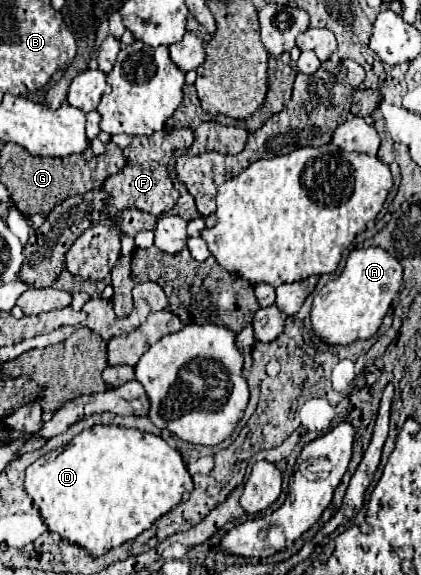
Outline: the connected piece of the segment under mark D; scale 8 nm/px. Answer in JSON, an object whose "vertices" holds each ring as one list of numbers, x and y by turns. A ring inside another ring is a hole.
{"vertices":[[103,424,81,432,63,450,49,452,35,460,27,468,25,490,41,510,41,516,51,532,57,532,67,542,87,548,93,556,101,556,103,552,117,548,127,540,133,540,159,516,177,506,183,498,183,492,193,490,193,480,185,468,181,454,171,448,161,436,147,434,137,428]]}

